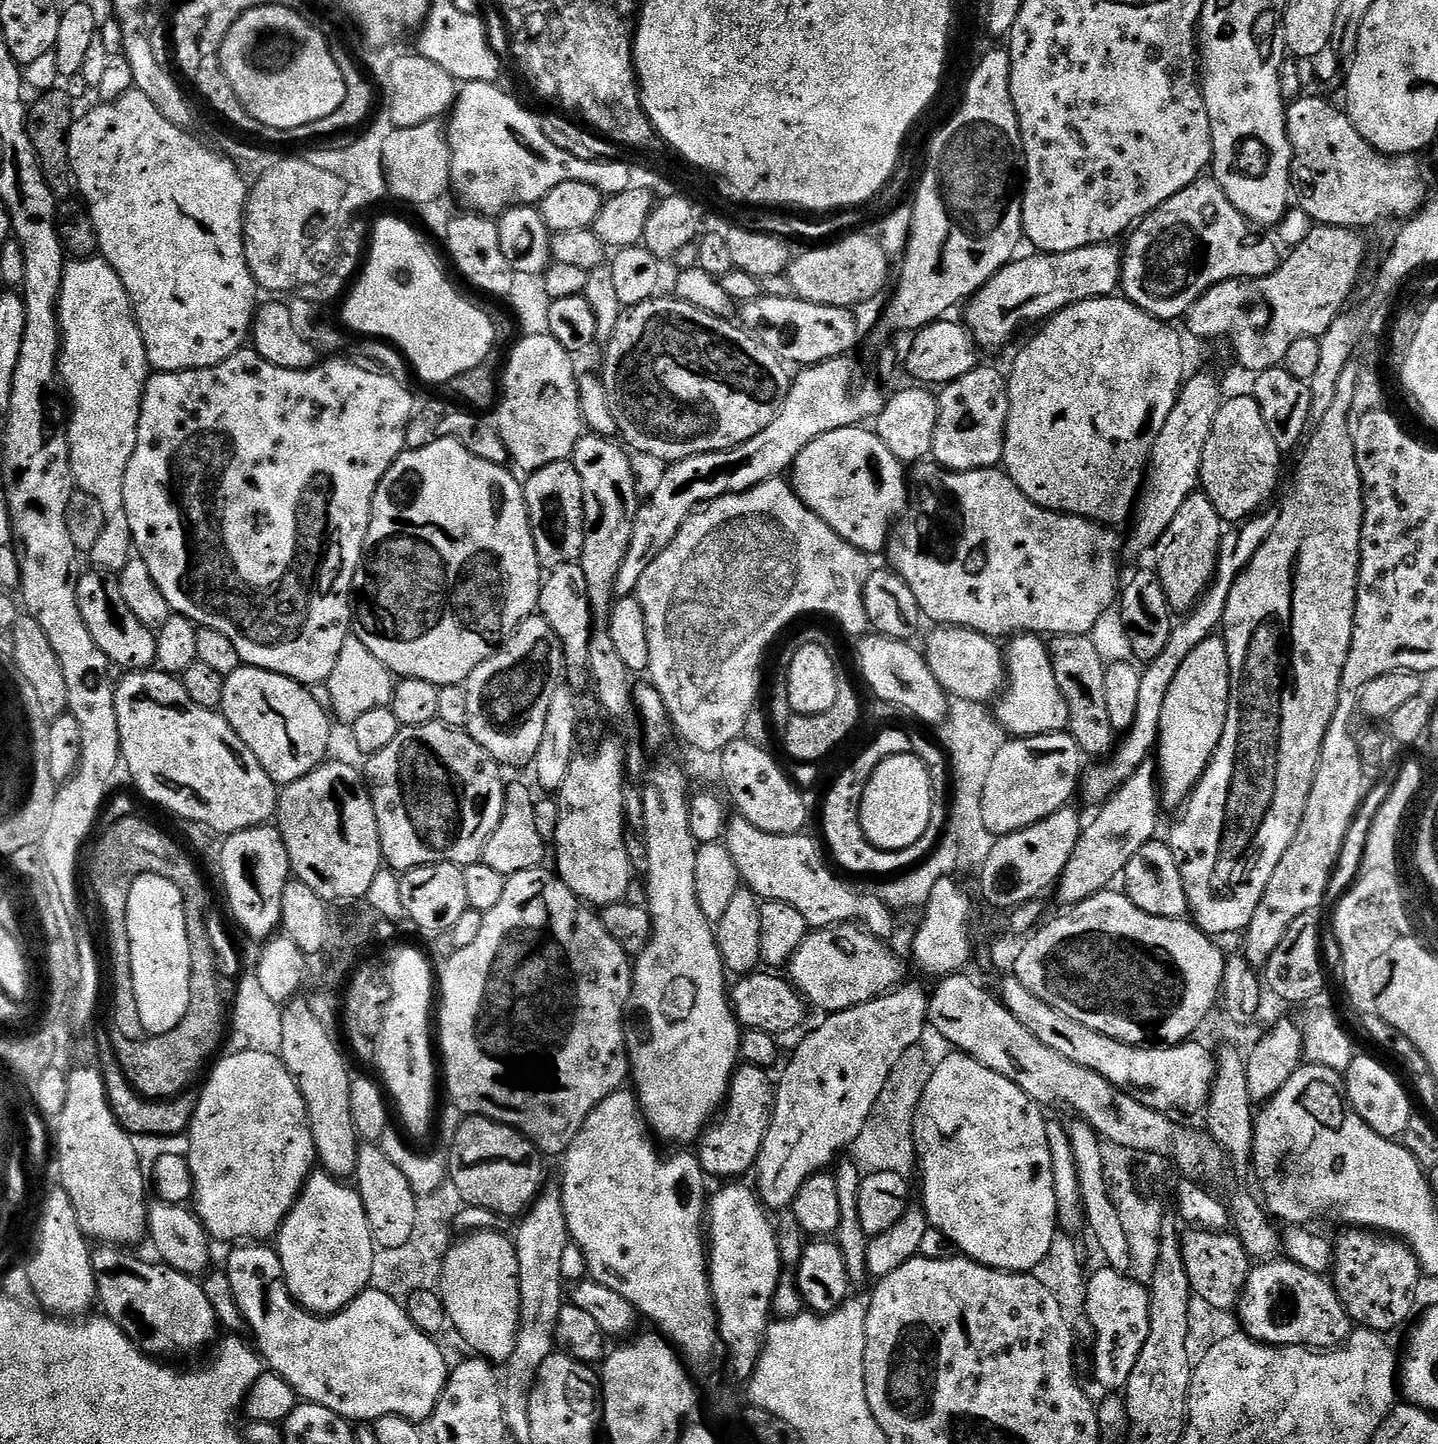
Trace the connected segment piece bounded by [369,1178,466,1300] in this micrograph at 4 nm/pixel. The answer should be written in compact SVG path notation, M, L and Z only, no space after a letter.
M444 1179L436 1191L417 1199L412 1240L398 1249L379 1249L374 1256L369 1287L403 1299L414 1291L433 1290L438 1286L440 1266L452 1245L453 1222L465 1202L451 1179Z

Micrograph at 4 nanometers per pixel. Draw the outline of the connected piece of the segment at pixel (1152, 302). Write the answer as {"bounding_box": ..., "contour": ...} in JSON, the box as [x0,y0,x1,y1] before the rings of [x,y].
{"bounding_box":[1120,178,1282,322],"contour":[[[1201,178],[1195,180],[1190,186],[1186,186],[1186,190],[1182,190],[1178,194],[1174,194],[1174,198],[1170,198],[1166,202],[1162,202],[1162,206],[1154,209],[1149,216],[1144,217],[1139,224],[1131,229],[1130,235],[1127,237],[1128,245],[1122,248],[1122,263],[1120,265],[1120,288],[1122,289],[1123,299],[1130,301],[1134,306],[1141,308],[1143,312],[1148,312],[1156,320],[1165,322],[1176,322],[1176,319],[1187,317],[1188,311],[1194,306],[1194,302],[1202,294],[1206,294],[1206,290],[1210,290],[1215,284],[1221,284],[1223,280],[1260,280],[1264,276],[1274,274],[1274,270],[1279,268],[1282,259],[1281,253],[1276,253],[1276,248],[1268,240],[1256,236],[1257,229],[1253,227],[1250,221],[1243,216],[1234,206],[1234,202],[1230,202],[1230,198],[1226,198],[1226,194],[1222,190],[1222,186],[1214,178]]]}

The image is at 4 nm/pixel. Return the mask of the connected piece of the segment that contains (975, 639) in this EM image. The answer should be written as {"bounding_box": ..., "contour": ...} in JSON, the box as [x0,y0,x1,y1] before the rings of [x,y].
{"bounding_box":[922,626,1006,704],"contour":[[[936,626],[931,629],[928,641],[922,644],[922,651],[934,678],[943,686],[944,691],[949,697],[960,700],[973,700],[974,703],[980,704],[983,700],[989,702],[997,699],[998,693],[1003,689],[1006,683],[1006,656],[995,639],[990,636],[983,636],[981,632],[975,632],[969,628],[958,628],[955,626]]]}

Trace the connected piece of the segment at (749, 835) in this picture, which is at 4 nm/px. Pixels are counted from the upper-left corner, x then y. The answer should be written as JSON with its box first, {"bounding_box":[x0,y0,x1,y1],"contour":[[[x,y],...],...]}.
{"bounding_box":[726,814,896,938],"contour":[[[736,814],[728,821],[726,843],[740,871],[741,881],[754,891],[761,901],[777,900],[796,908],[798,914],[802,914],[802,918],[808,923],[809,929],[817,930],[837,924],[859,922],[873,935],[881,938],[890,937],[888,935],[895,930],[896,920],[892,917],[891,910],[878,897],[863,896],[862,893],[855,892],[846,881],[839,880],[821,845],[816,845],[808,834],[766,834],[766,830],[750,826],[746,818]]]}

